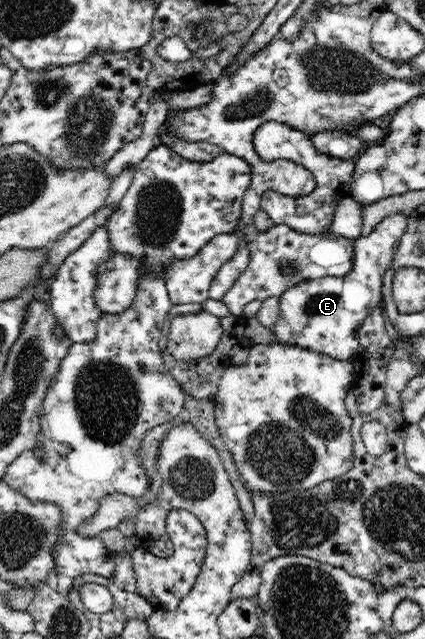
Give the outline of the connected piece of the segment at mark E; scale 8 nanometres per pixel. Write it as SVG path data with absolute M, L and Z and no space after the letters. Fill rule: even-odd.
M395 213L386 216L375 228L368 230L363 237L352 239L354 246L354 263L352 269L342 277L322 276L316 279L305 279L294 284L291 288L285 288L279 297L279 313L277 324L270 328L272 344L280 344L281 347L298 347L308 349L321 355L329 356L339 361L350 361L358 353L359 332L365 318L369 316L372 308L381 306L383 300L382 278L384 272L390 267L397 250L398 242L405 234L408 225L408 215Z

